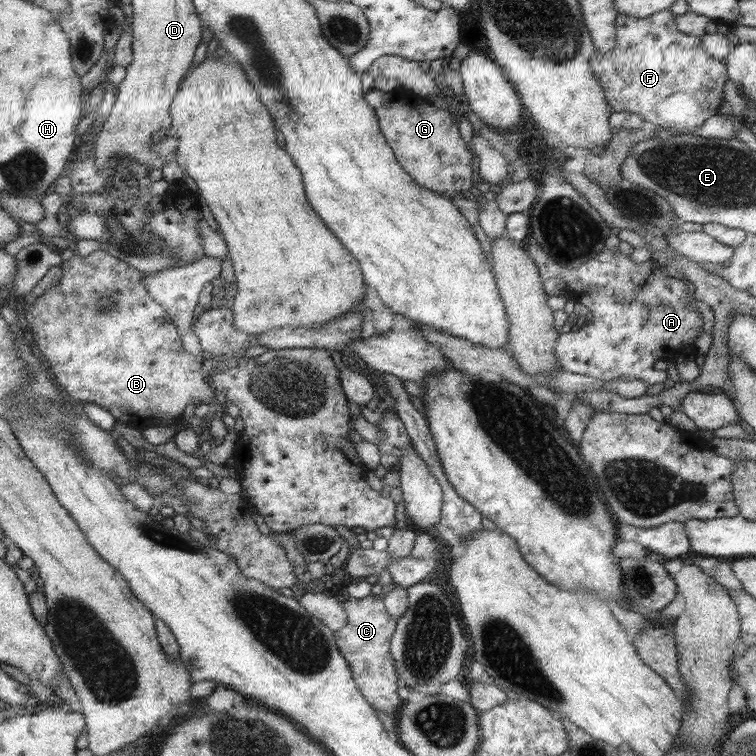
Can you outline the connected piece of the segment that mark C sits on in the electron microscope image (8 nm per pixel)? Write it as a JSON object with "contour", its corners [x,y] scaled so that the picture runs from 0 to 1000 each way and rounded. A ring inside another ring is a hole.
{"contour":[[[485,787],[478,792],[462,790],[451,798],[458,812],[456,829],[443,835],[443,848],[447,849],[448,864],[456,870],[467,890],[468,905],[475,917],[499,939],[517,948],[528,934],[525,910],[526,892],[521,885],[521,873],[515,870],[515,841],[520,840],[524,820],[511,810],[505,790]]]}

